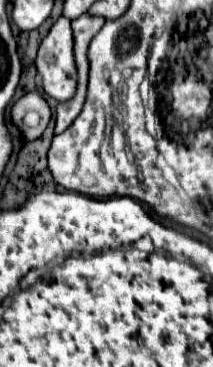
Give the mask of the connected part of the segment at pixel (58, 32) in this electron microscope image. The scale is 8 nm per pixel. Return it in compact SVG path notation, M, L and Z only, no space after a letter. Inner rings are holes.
M62 16L56 20L48 36L40 42L34 64L42 78L42 88L48 96L58 102L64 102L74 96L76 66L70 20L64 20Z

